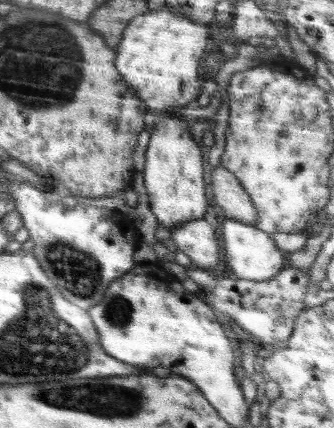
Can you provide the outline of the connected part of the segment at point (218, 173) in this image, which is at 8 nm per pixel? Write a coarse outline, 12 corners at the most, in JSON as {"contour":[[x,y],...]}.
{"contour":[[225,167],[213,168],[212,204],[245,224],[257,221],[251,197]]}

